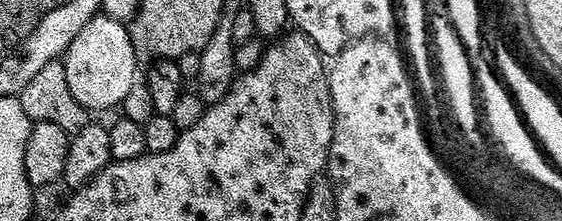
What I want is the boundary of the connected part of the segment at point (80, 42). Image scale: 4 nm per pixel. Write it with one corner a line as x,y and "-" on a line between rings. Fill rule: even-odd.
105,16
93,18
76,40
66,49
64,55
68,72
68,88
72,88
72,96
80,100
85,110
110,110
121,107
122,102
132,92
139,81
140,63
134,45
130,39
127,23
117,22

